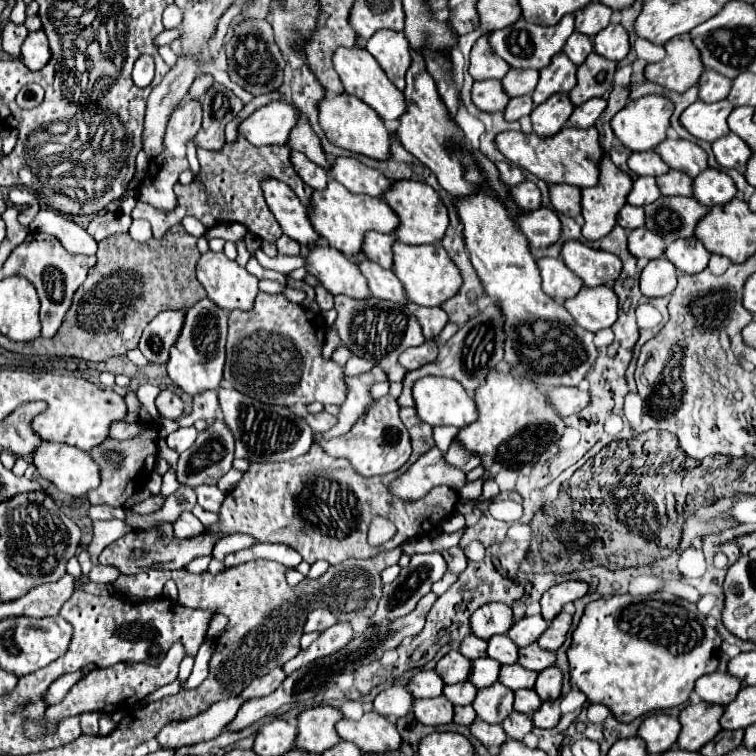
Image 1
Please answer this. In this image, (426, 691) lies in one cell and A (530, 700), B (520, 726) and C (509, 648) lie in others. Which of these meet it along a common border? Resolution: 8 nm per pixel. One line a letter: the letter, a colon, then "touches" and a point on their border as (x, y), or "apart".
A: apart
B: apart
C: apart

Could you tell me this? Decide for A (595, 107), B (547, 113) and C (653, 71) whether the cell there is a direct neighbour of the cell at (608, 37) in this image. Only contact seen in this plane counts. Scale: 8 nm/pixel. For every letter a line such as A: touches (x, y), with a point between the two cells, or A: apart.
A: apart
B: apart
C: apart

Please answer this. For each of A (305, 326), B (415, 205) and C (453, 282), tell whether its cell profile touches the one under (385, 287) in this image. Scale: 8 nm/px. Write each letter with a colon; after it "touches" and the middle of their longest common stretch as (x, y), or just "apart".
A: apart
B: apart
C: touches (401, 284)

